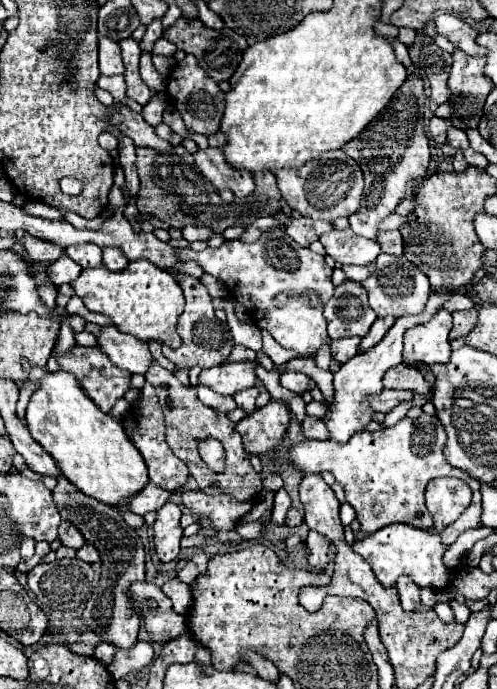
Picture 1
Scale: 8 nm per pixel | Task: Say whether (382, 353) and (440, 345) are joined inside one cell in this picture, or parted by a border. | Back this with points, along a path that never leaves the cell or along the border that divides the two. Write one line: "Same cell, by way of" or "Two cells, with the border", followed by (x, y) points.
Two cells, with the border (403, 362), (404, 333), (408, 329), (411, 329), (416, 325), (427, 323), (436, 314), (436, 311), (438, 311), (438, 309), (441, 309), (443, 306)

